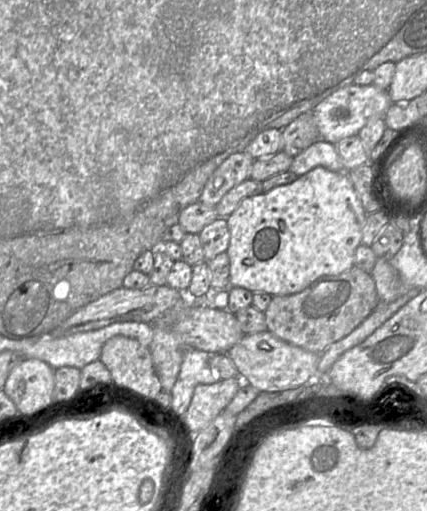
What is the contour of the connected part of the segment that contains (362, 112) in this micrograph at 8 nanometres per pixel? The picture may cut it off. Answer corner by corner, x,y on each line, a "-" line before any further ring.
353,84
334,91
316,105
312,112
316,119
320,139
337,144
346,137
358,135
370,117
384,117
391,104
387,90
382,90
374,84

